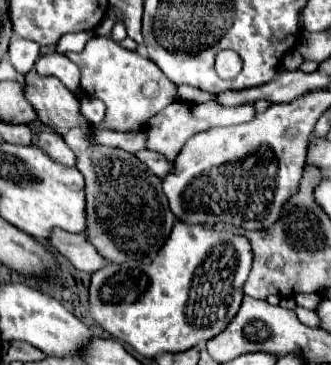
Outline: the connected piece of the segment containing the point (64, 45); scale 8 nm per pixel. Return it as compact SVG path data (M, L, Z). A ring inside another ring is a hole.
M82 31L82 33L64 35L64 39L60 39L60 41L58 41L56 51L58 51L58 53L66 53L66 51L80 51L92 35L94 35L92 31Z

